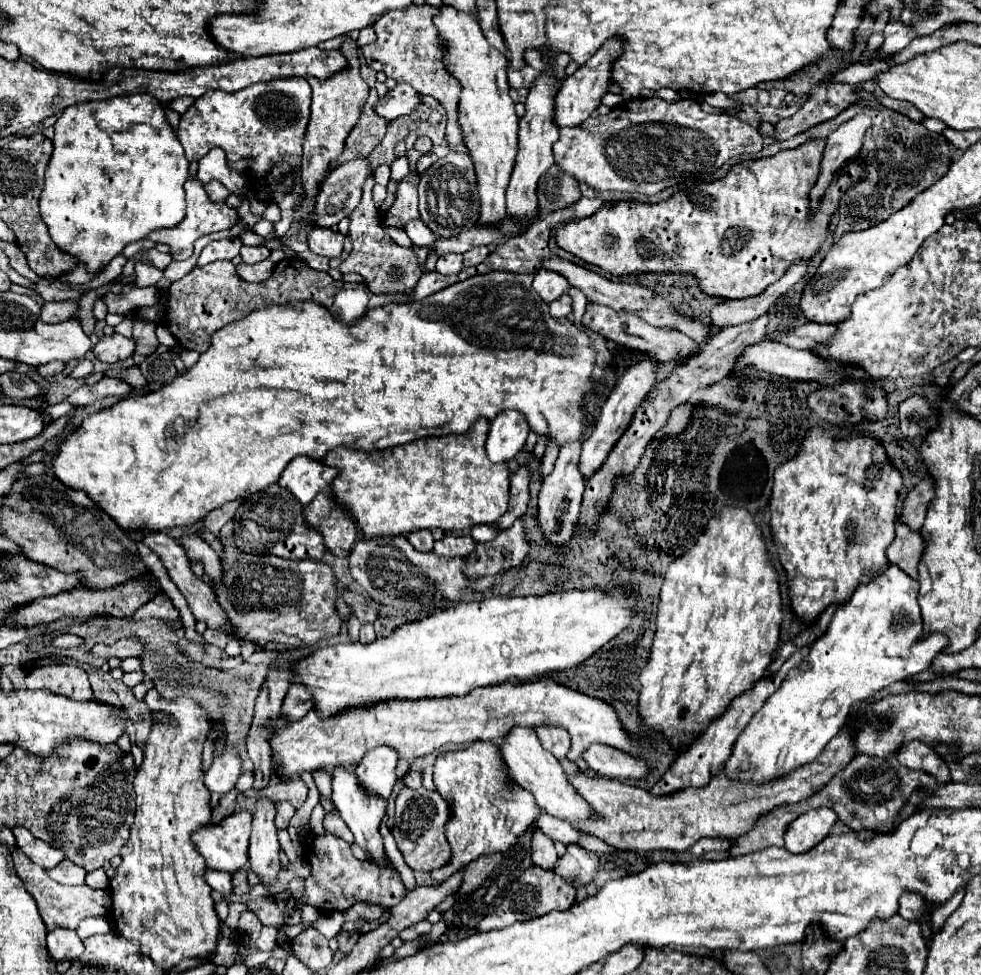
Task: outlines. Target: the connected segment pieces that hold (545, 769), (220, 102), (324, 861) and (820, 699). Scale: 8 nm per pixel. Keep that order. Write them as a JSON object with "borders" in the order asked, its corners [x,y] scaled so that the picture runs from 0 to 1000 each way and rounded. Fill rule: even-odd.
{"borders":[[[[524,746],[518,752],[518,758],[514,758],[514,762],[510,764],[512,768],[512,776],[520,789],[520,795],[524,801],[528,801],[528,805],[532,805],[534,809],[542,811],[542,815],[546,817],[548,828],[563,836],[569,838],[573,842],[583,844],[587,850],[591,844],[597,844],[599,840],[608,838],[608,832],[603,832],[601,824],[595,824],[595,819],[591,819],[589,811],[585,811],[583,803],[579,803],[579,795],[573,789],[573,785],[565,778],[565,774],[557,768],[552,768],[546,750],[544,748],[534,748],[534,746]]],[[[310,79],[283,81],[283,83],[275,83],[275,85],[261,85],[261,87],[247,91],[247,93],[241,93],[241,95],[212,93],[212,97],[206,97],[204,102],[200,102],[196,106],[196,110],[192,110],[192,114],[183,120],[183,128],[181,128],[181,143],[190,155],[192,165],[202,165],[204,161],[208,161],[218,151],[228,153],[232,163],[249,163],[249,161],[259,163],[255,169],[255,175],[251,175],[255,182],[261,182],[265,189],[258,190],[259,194],[276,198],[277,206],[281,206],[285,210],[287,227],[279,229],[281,243],[290,243],[294,239],[296,227],[298,227],[298,212],[304,208],[304,204],[308,200],[308,192],[304,186],[306,186],[308,143],[310,143],[310,134],[312,134],[312,128],[316,122],[316,97],[318,97],[316,87]],[[290,179],[296,186],[281,188]]],[[[332,854],[330,858],[322,858],[322,863],[318,863],[312,871],[312,877],[318,889],[318,897],[312,902],[310,920],[304,922],[306,928],[316,926],[326,934],[353,934],[363,924],[375,924],[398,932],[414,918],[414,912],[404,891],[383,889],[375,883],[365,883],[359,877],[357,867],[347,858],[340,858],[336,854]]],[[[907,577],[897,590],[887,592],[885,598],[877,598],[869,612],[854,623],[842,649],[826,664],[826,670],[815,684],[803,688],[795,707],[781,717],[779,725],[752,754],[746,774],[738,783],[738,793],[756,803],[762,799],[767,803],[783,803],[828,783],[838,772],[842,762],[858,748],[862,735],[866,733],[866,725],[873,719],[885,717],[913,698],[922,698],[928,692],[948,686],[950,676],[966,662],[966,655],[958,649],[938,655],[940,633],[934,616],[936,602],[938,598],[928,590],[922,590],[922,586],[917,586],[911,577]]]]}

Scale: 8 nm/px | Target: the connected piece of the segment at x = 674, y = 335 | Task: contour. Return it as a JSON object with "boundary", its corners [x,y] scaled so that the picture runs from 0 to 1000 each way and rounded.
{"boundary":[[[601,313],[601,315],[597,315],[593,331],[595,331],[595,335],[601,335],[601,337],[614,342],[618,348],[622,348],[622,350],[626,350],[630,354],[654,360],[654,362],[667,366],[669,370],[685,370],[689,366],[697,366],[699,368],[699,366],[703,366],[709,360],[709,352],[703,346],[699,346],[697,342],[665,335],[663,331],[652,327],[650,323],[636,321],[636,319],[626,319],[626,317],[616,315],[616,313],[608,313],[608,315]]]}

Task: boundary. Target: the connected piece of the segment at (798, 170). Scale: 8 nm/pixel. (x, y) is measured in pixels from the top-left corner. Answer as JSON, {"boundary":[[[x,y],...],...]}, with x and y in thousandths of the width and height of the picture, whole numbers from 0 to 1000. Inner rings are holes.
{"boundary":[[[826,143],[811,153],[795,155],[787,161],[754,165],[740,177],[738,184],[695,194],[683,204],[669,210],[648,206],[630,206],[624,210],[616,210],[612,216],[608,216],[608,221],[579,227],[571,235],[567,235],[567,247],[575,257],[591,264],[597,270],[610,272],[624,282],[661,278],[705,280],[714,288],[714,294],[724,303],[734,303],[740,307],[775,303],[783,292],[791,290],[803,274],[815,268],[826,268],[836,257],[844,243],[846,225],[856,212],[858,198],[881,184],[879,167],[875,163],[869,163],[856,173],[856,179],[852,177],[852,184],[846,188],[840,206],[836,206],[836,212],[832,216],[826,216],[824,200],[836,179],[840,147],[842,143]],[[714,200],[718,200],[718,206],[712,206]]]}

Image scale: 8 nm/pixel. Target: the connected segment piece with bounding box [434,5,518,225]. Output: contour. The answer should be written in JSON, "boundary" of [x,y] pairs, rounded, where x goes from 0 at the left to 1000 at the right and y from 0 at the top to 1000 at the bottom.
{"boundary":[[[451,5],[449,13],[442,17],[442,26],[446,28],[449,40],[457,52],[455,69],[471,87],[467,122],[487,179],[487,198],[491,204],[487,229],[508,229],[516,221],[514,196],[520,186],[528,151],[528,118],[516,81],[518,61],[497,46],[487,22],[481,15]]]}

